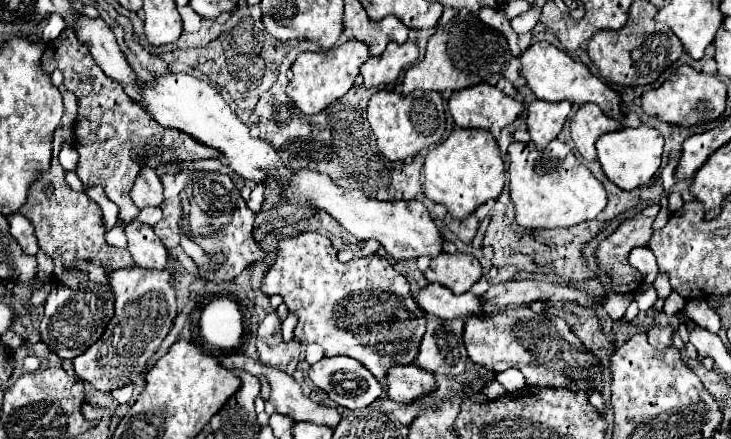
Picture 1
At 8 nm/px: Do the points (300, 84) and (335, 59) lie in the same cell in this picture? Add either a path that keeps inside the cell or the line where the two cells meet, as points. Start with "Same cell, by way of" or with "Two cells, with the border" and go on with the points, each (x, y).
Same cell, by way of (318, 79)

